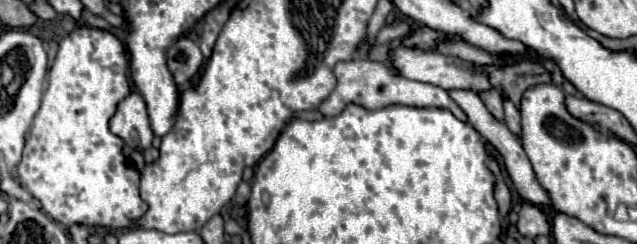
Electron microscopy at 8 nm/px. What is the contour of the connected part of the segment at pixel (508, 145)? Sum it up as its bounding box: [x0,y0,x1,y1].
[448,89,550,207]

